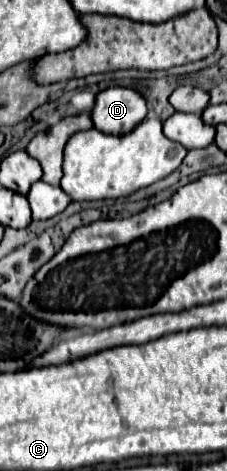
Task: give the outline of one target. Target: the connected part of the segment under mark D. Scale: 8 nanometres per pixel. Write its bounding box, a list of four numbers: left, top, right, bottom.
[91,87,147,135]

